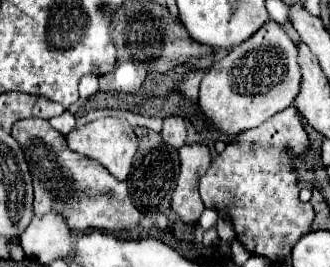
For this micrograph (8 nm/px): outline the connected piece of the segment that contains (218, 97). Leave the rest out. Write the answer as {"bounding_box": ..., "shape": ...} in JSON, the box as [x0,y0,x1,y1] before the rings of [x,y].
{"bounding_box":[199,19,301,137],"shape":[[[269,19],[251,39],[233,47],[227,57],[215,61],[207,69],[201,81],[199,109],[207,125],[221,135],[233,137],[259,127],[275,113],[287,109],[295,101],[295,95],[299,95],[299,81],[301,71],[297,63],[297,43],[279,23]]]}

